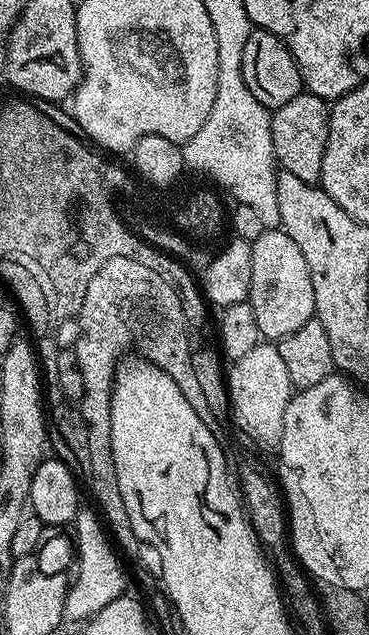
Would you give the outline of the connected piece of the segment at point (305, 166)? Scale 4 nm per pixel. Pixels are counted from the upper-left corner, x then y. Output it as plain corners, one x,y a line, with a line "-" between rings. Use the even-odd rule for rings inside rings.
302,93
291,97
287,105
276,108
271,115
273,156
280,170
295,173
299,181
316,184
323,169
323,149
327,149
330,104
317,95

